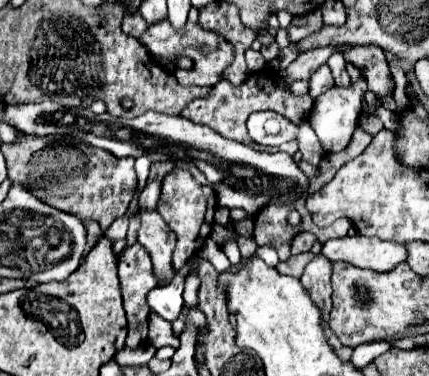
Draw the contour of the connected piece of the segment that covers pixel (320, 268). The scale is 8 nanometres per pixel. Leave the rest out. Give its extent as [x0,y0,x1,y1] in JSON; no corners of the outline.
[300,254,332,326]

